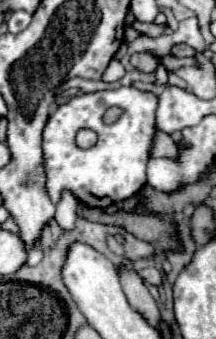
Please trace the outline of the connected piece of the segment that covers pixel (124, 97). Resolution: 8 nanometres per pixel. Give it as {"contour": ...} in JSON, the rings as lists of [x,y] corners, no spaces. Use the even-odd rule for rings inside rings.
{"contour":[[[135,87],[83,93],[59,105],[49,115],[49,121],[43,131],[49,199],[57,203],[61,199],[61,191],[69,189],[81,203],[105,209],[111,203],[119,203],[137,195],[147,183],[145,167],[157,131],[155,109],[157,97],[151,91],[141,91]],[[111,105],[121,107],[123,113],[113,125],[105,125],[103,113]],[[83,127],[93,129],[97,133],[97,143],[91,149],[79,149],[75,145],[75,133]]]}

